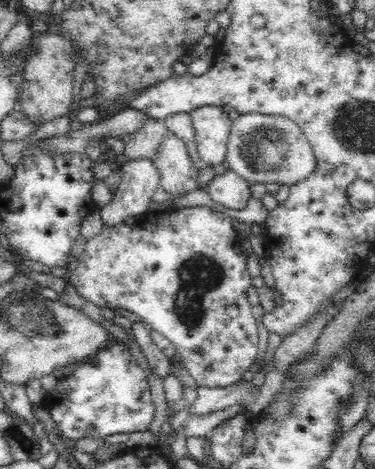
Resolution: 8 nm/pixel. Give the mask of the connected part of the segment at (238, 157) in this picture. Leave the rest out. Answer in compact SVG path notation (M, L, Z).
M243 113L232 121L225 157L229 170L253 184L276 181L293 185L305 179L315 167L311 144L299 125L283 116L263 113Z

